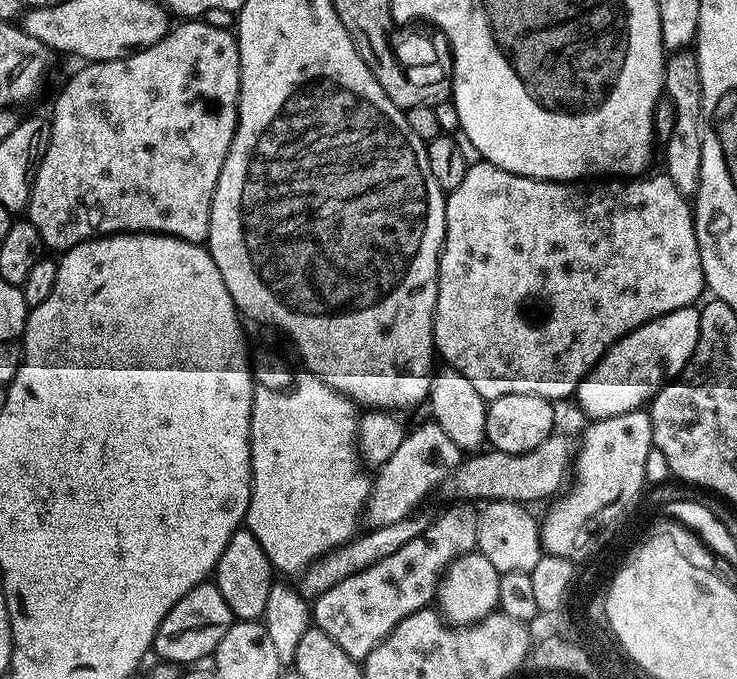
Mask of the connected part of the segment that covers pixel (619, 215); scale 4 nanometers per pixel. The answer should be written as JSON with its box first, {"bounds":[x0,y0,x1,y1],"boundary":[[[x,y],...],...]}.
{"bounds":[432,162,706,402],"boundary":[[[481,162],[469,164],[466,178],[462,178],[458,190],[447,193],[432,343],[439,359],[441,356],[447,367],[458,370],[462,378],[469,380],[485,402],[506,398],[506,394],[534,394],[553,402],[564,400],[567,396],[569,399],[598,361],[608,353],[610,346],[617,344],[627,332],[633,332],[638,326],[662,314],[693,307],[697,303],[696,299],[705,295],[706,285],[693,207],[689,199],[680,193],[678,186],[670,182],[667,174],[652,175],[643,178],[600,178],[595,182],[557,182],[510,174],[498,166]]]}

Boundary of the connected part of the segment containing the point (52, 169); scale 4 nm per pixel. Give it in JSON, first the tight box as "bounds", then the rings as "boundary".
{"bounds":[26,18,240,254],"boundary":[[[188,18],[180,25],[173,27],[163,36],[154,46],[142,49],[141,52],[135,52],[129,56],[123,56],[121,60],[98,60],[95,62],[85,63],[84,68],[80,68],[68,81],[64,84],[64,89],[60,92],[56,104],[60,107],[60,128],[59,124],[53,127],[52,137],[48,143],[46,154],[42,158],[42,162],[36,171],[34,178],[34,186],[30,194],[30,202],[26,209],[26,219],[38,230],[38,234],[42,234],[42,242],[45,249],[56,251],[56,254],[63,254],[68,249],[78,246],[82,242],[92,239],[94,236],[112,236],[116,232],[158,232],[161,236],[177,236],[186,242],[194,242],[195,244],[204,244],[208,239],[208,231],[210,230],[210,210],[212,209],[212,199],[214,198],[214,186],[218,186],[218,174],[222,174],[222,162],[226,162],[226,154],[230,150],[230,142],[234,142],[234,134],[236,133],[236,123],[238,122],[238,102],[240,101],[240,47],[236,41],[235,35],[231,31],[228,32],[224,28],[219,28],[216,24],[204,24],[203,19]]]}

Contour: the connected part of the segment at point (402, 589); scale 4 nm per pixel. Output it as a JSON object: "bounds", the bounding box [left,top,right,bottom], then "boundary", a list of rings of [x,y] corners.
{"bounds":[311,502,480,662],"boundary":[[[468,502],[453,503],[402,550],[350,578],[342,578],[338,586],[330,586],[326,594],[315,597],[311,605],[315,627],[330,634],[350,658],[363,662],[402,618],[429,607],[437,599],[441,576],[459,556],[477,551],[480,512],[472,508]]]}

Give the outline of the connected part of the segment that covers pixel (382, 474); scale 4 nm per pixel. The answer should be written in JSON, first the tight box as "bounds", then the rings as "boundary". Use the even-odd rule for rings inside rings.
{"bounds":[363,422,462,529],"boundary":[[[435,422],[420,424],[405,435],[402,446],[371,477],[372,490],[364,505],[363,519],[369,529],[390,526],[402,518],[413,515],[416,508],[431,492],[435,493],[446,477],[460,465],[462,453],[458,446]]]}

